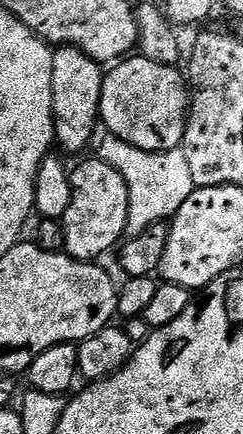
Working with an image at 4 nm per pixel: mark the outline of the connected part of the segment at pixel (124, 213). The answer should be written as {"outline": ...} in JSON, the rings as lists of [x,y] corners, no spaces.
{"outline":[[[97,156],[83,161],[71,171],[69,207],[61,218],[63,224],[63,250],[69,257],[87,263],[112,250],[120,243],[128,224],[128,186],[124,176],[117,173]]]}

